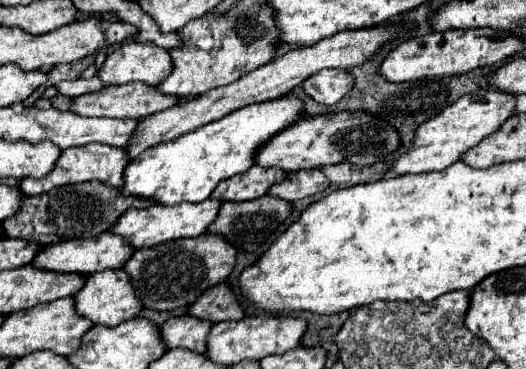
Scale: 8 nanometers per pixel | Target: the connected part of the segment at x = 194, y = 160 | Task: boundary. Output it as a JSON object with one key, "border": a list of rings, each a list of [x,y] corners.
{"border":[[[282,96],[276,100],[252,104],[230,112],[194,132],[188,132],[172,142],[154,146],[132,160],[124,170],[124,196],[148,198],[162,206],[180,202],[202,202],[210,196],[220,180],[246,172],[254,164],[254,154],[260,144],[270,140],[276,132],[290,126],[302,114],[302,100],[298,96]]]}

